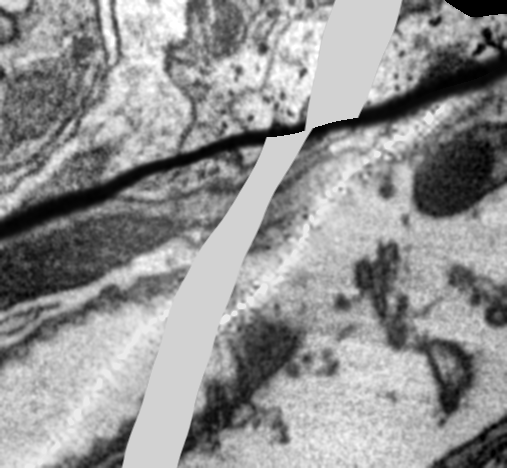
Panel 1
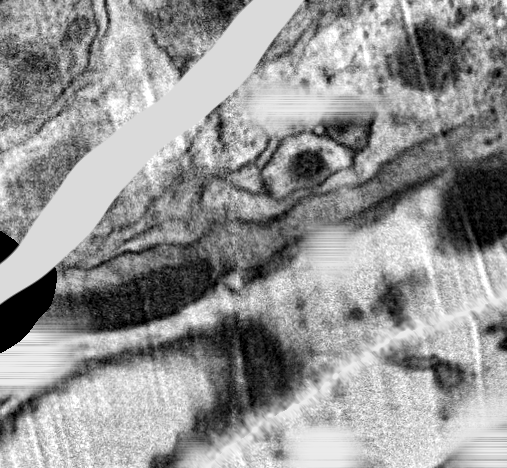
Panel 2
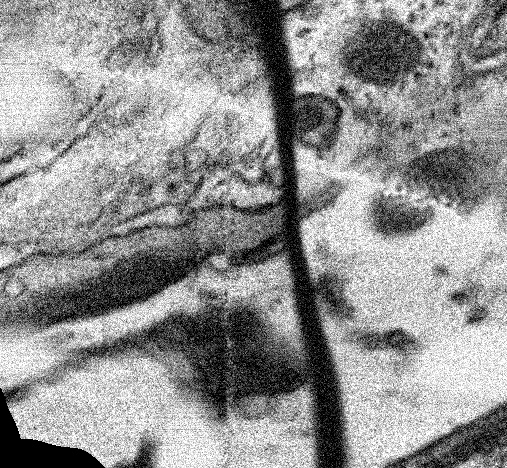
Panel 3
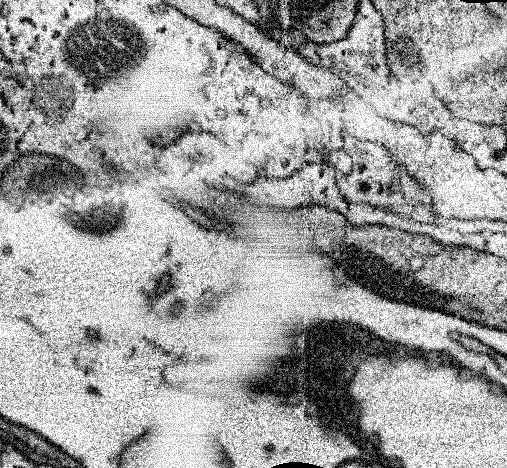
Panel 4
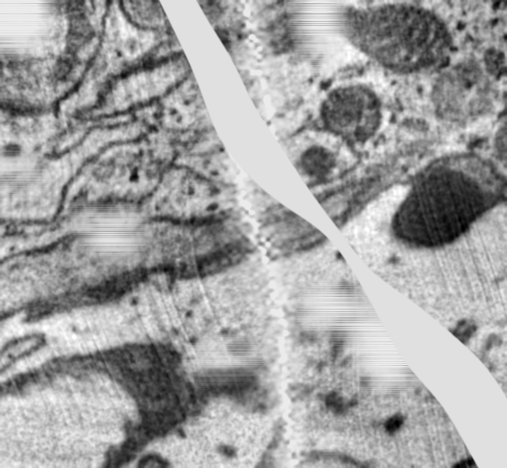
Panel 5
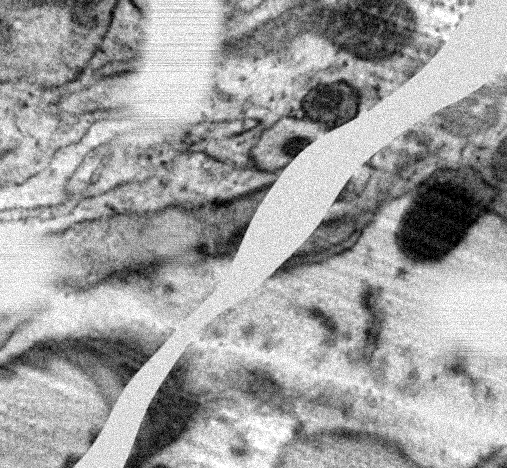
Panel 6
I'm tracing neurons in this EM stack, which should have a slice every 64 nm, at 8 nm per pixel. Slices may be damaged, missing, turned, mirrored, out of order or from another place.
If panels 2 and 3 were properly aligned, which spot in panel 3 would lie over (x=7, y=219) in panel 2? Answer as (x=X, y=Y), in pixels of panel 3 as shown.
(x=23, y=240)

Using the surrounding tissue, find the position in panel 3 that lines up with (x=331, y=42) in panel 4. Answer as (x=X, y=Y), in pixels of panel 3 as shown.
(x=213, y=39)

